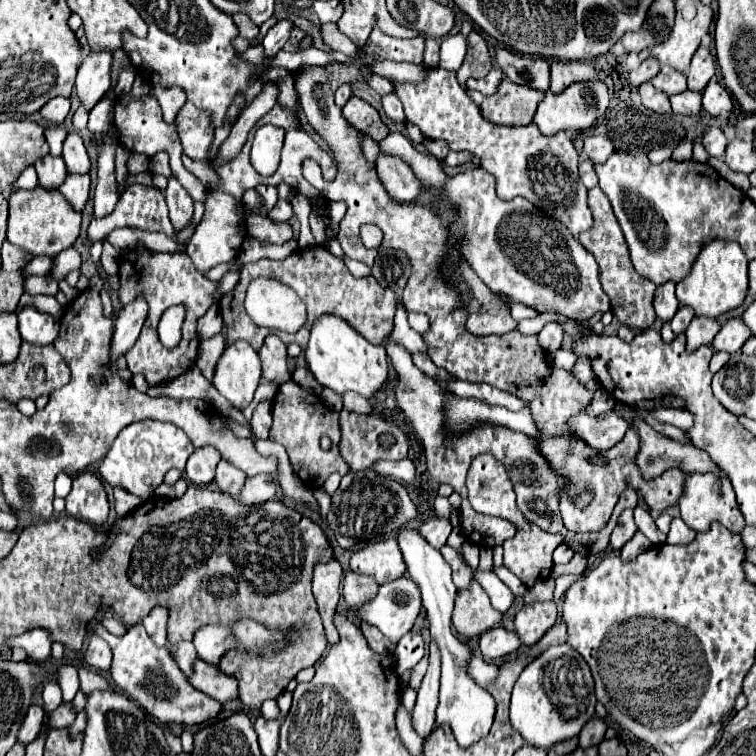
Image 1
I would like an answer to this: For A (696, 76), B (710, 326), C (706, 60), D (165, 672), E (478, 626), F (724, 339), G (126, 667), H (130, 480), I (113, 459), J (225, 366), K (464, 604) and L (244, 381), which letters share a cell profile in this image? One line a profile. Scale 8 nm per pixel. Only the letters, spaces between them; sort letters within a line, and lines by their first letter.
A C
B
D G
E K
F
H I
J L

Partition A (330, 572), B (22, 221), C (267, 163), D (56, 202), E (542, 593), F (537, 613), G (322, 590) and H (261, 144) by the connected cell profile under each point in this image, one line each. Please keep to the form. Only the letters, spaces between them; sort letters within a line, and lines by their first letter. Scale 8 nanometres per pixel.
A G
B D
C H
E
F

